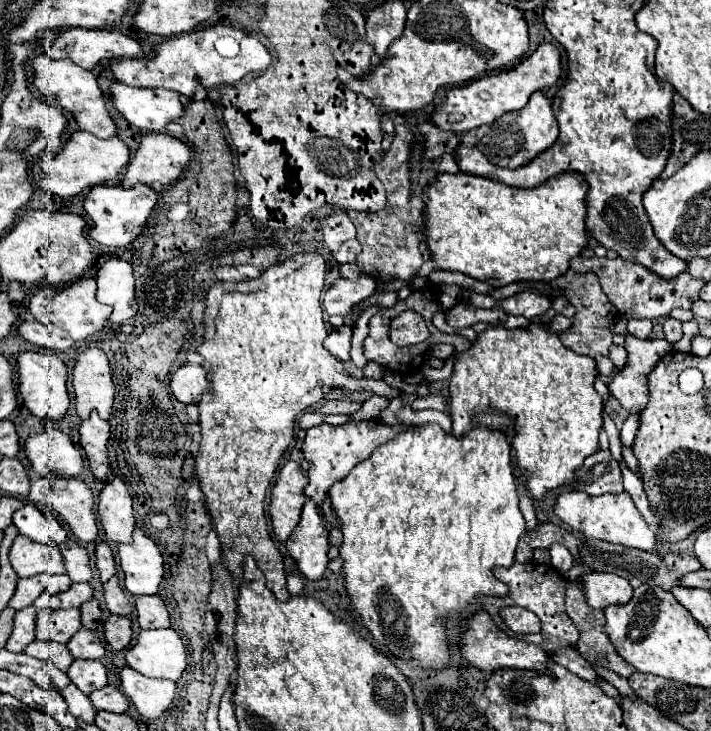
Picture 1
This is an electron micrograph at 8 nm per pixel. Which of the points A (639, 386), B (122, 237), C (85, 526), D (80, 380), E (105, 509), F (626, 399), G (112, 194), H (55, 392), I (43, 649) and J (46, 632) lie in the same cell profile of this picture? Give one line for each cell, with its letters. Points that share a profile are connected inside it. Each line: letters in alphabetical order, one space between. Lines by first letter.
A F
B G
C
D
E
H
I
J

